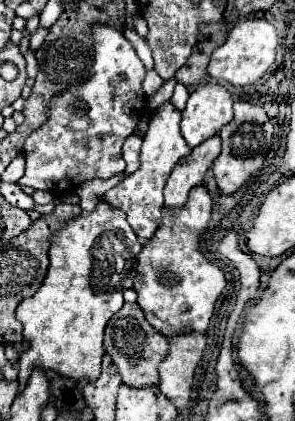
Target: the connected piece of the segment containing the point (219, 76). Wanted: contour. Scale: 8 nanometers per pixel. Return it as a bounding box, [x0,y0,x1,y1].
[209,19,277,85]

